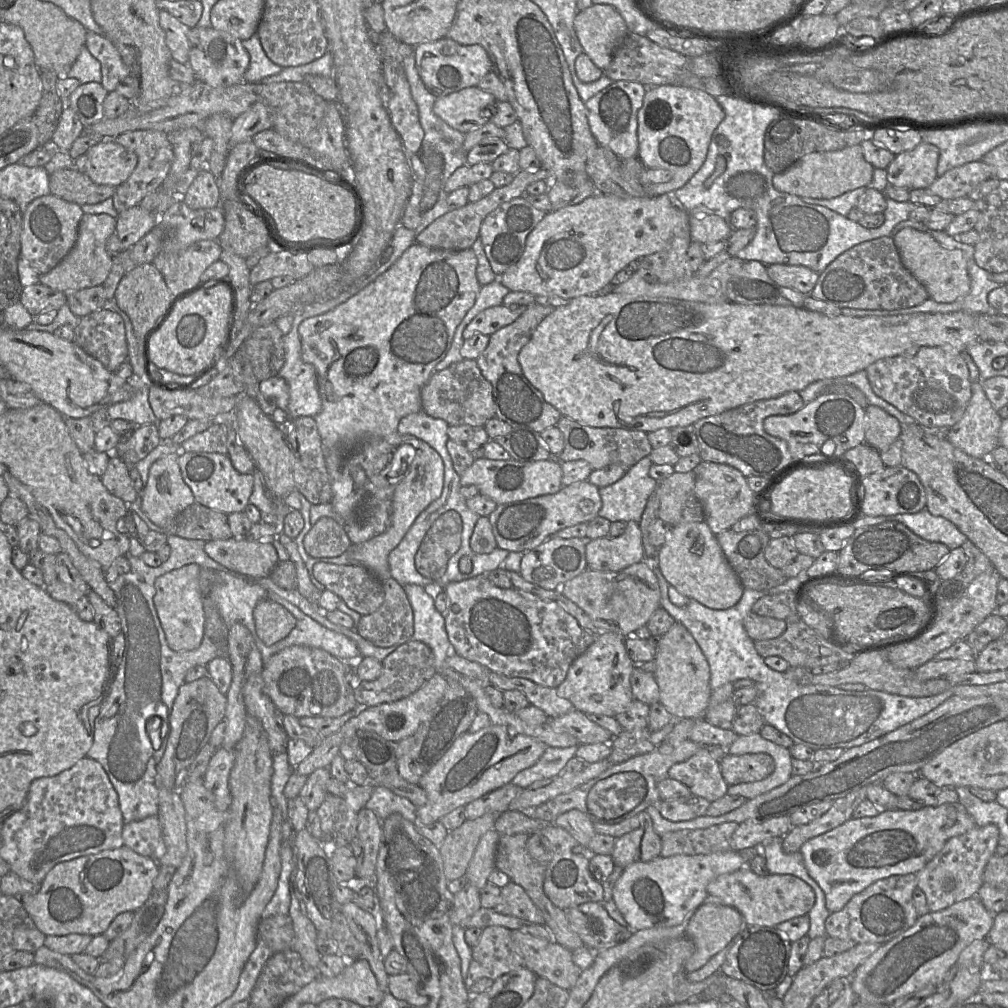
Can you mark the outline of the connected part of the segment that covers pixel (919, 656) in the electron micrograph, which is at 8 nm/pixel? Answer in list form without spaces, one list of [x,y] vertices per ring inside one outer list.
[[[991,567],[981,573],[968,585],[962,596],[946,614],[938,616],[934,626],[919,639],[899,644],[886,650],[887,659],[900,668],[916,669],[922,664],[934,659],[936,654],[950,647],[960,640],[965,640],[967,635],[998,607],[996,602],[997,587],[1001,575]]]

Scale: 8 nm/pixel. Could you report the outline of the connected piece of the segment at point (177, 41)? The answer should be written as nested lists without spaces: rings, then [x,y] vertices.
[[[164,9],[159,10],[159,23],[165,32],[172,58],[182,64],[189,64],[188,33],[191,28]]]

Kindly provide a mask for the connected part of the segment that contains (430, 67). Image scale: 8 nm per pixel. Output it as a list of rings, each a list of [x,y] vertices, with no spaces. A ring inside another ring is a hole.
[[[448,37],[418,44],[414,47],[414,56],[416,68],[425,87],[435,97],[477,86],[492,70],[492,62],[481,45],[462,45]]]

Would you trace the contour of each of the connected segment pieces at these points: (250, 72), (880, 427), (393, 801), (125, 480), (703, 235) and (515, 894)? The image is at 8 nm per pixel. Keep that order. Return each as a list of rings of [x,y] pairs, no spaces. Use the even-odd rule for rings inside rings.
[[[257,32],[242,43],[250,56],[249,67],[244,74],[245,82],[259,83],[264,78],[275,75],[283,69],[267,57]]]
[[[865,408],[865,443],[879,452],[886,451],[900,436],[901,423],[883,409]]]
[[[376,786],[372,795],[365,805],[366,808],[372,810],[380,821],[394,813],[401,814],[407,820],[415,823],[417,817],[417,809],[410,800],[401,797],[384,786]]]
[[[110,453],[107,468],[101,476],[101,481],[107,490],[125,503],[132,503],[139,495],[131,484],[129,468],[130,466],[118,455]]]
[[[711,214],[703,217],[690,216],[690,234],[692,242],[715,243],[726,241],[734,229],[727,219]]]
[[[512,881],[501,888],[500,902],[494,909],[503,915],[515,916],[536,924],[545,924],[541,911],[526,891]]]

